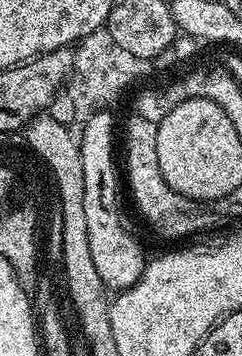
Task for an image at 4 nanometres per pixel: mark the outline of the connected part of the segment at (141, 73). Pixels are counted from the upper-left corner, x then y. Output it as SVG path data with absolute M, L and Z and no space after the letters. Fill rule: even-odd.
M102 29L89 34L76 46L65 93L73 99L77 117L85 119L100 108L101 103L125 90L136 79L149 76L153 65L155 63L152 58L135 56L118 47L106 30Z

